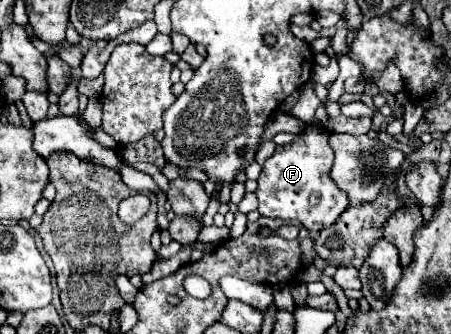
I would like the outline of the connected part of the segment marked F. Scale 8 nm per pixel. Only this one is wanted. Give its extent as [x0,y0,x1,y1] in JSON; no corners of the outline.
[255,127,349,231]

